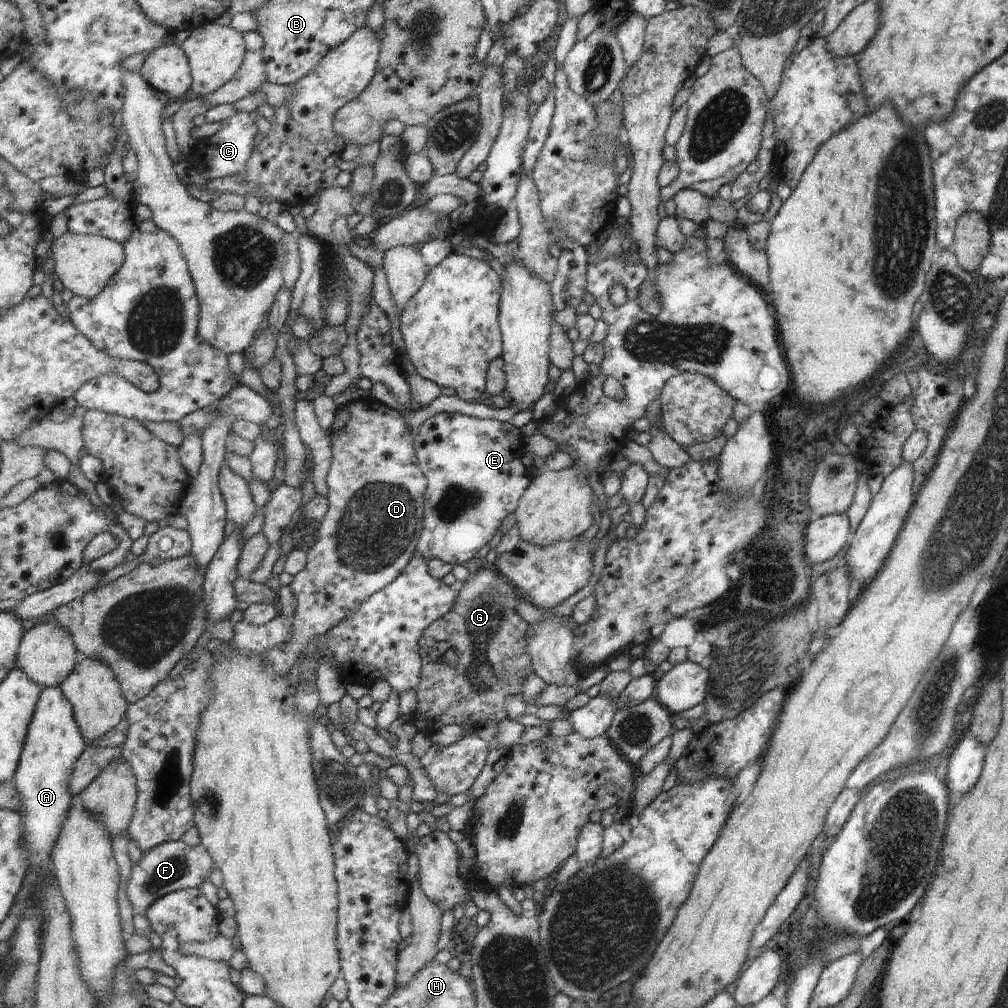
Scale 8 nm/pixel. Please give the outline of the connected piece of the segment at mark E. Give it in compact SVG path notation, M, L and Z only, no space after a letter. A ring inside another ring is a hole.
M439 413L427 419L419 428L419 435L414 438L414 448L418 455L418 464L422 468L423 475L428 481L428 490L426 493L426 513L424 518L424 532L418 545L417 555L422 555L427 560L437 558L448 564L461 565L469 560L473 560L483 546L487 546L495 534L500 531L503 522L518 510L522 501L523 494L526 494L527 488L531 485L533 478L529 478L529 469L523 464L523 454L525 454L526 438L521 434L520 428L515 428L513 424L499 422L499 420L488 420L463 416L457 413Z

